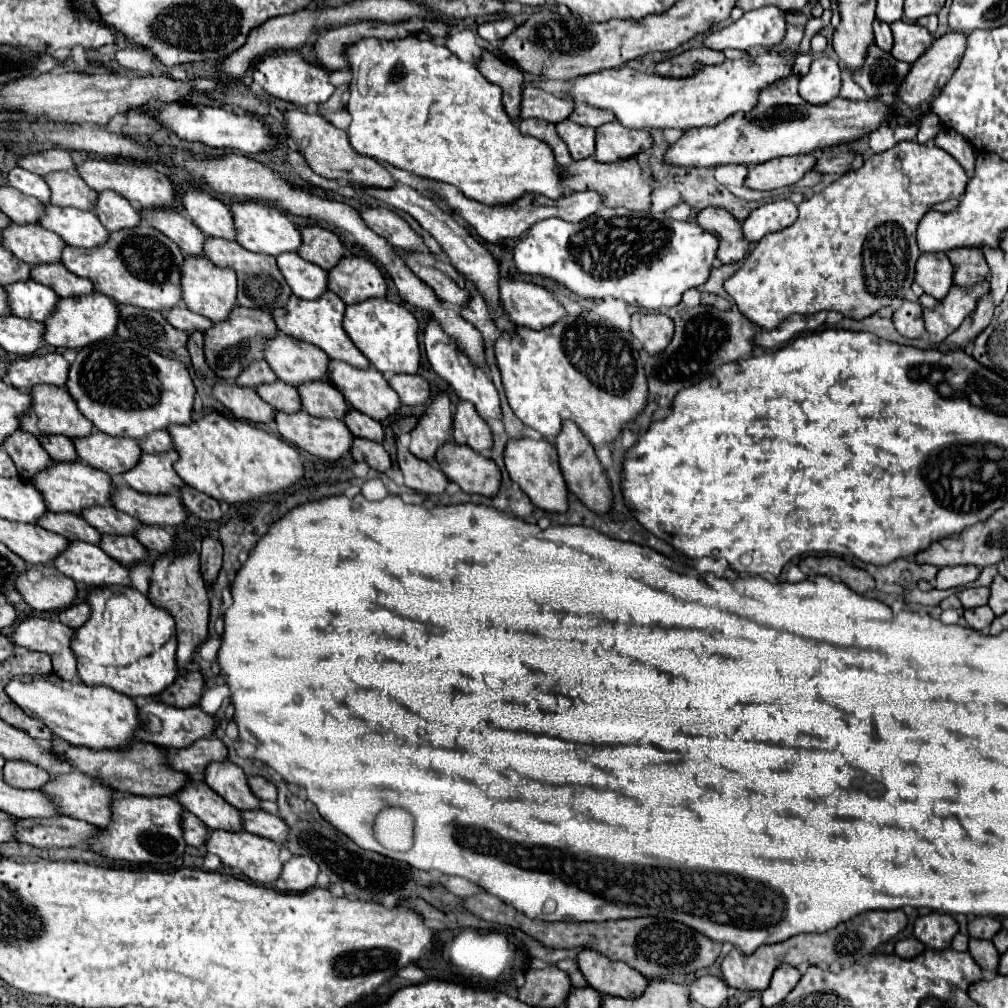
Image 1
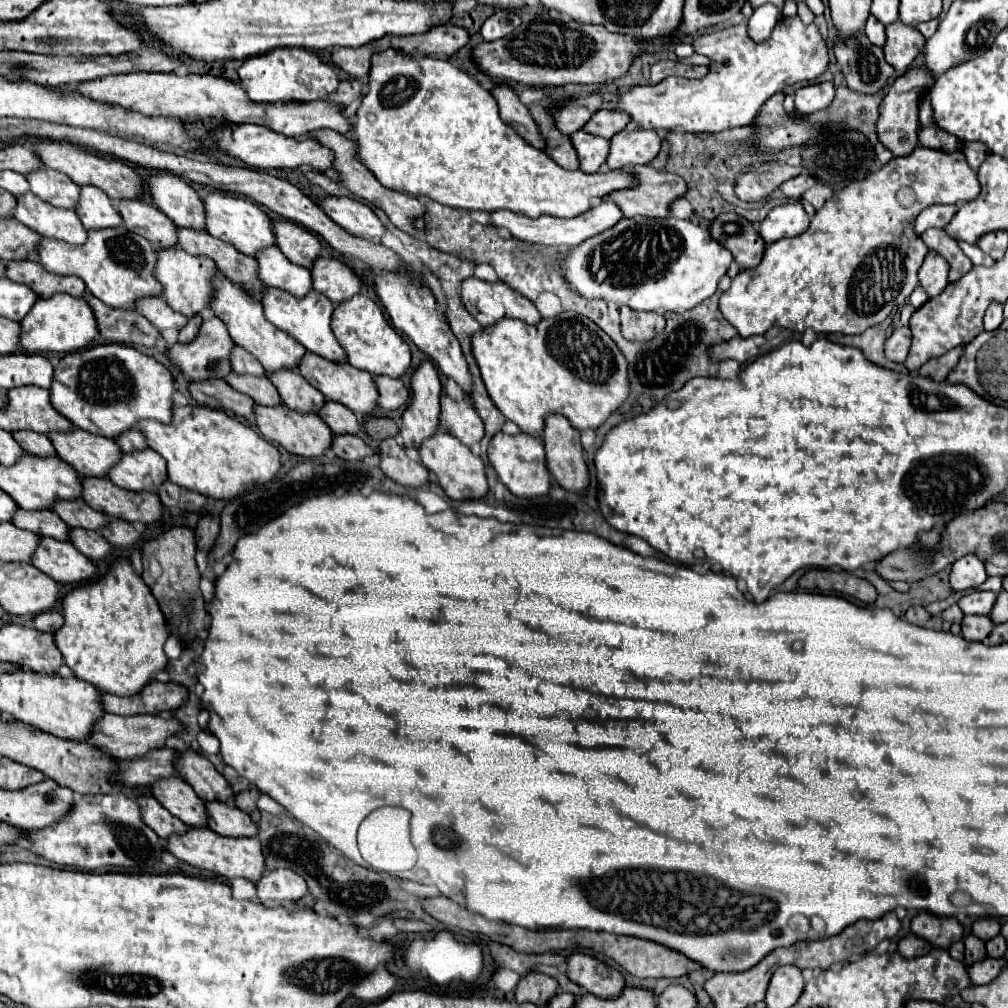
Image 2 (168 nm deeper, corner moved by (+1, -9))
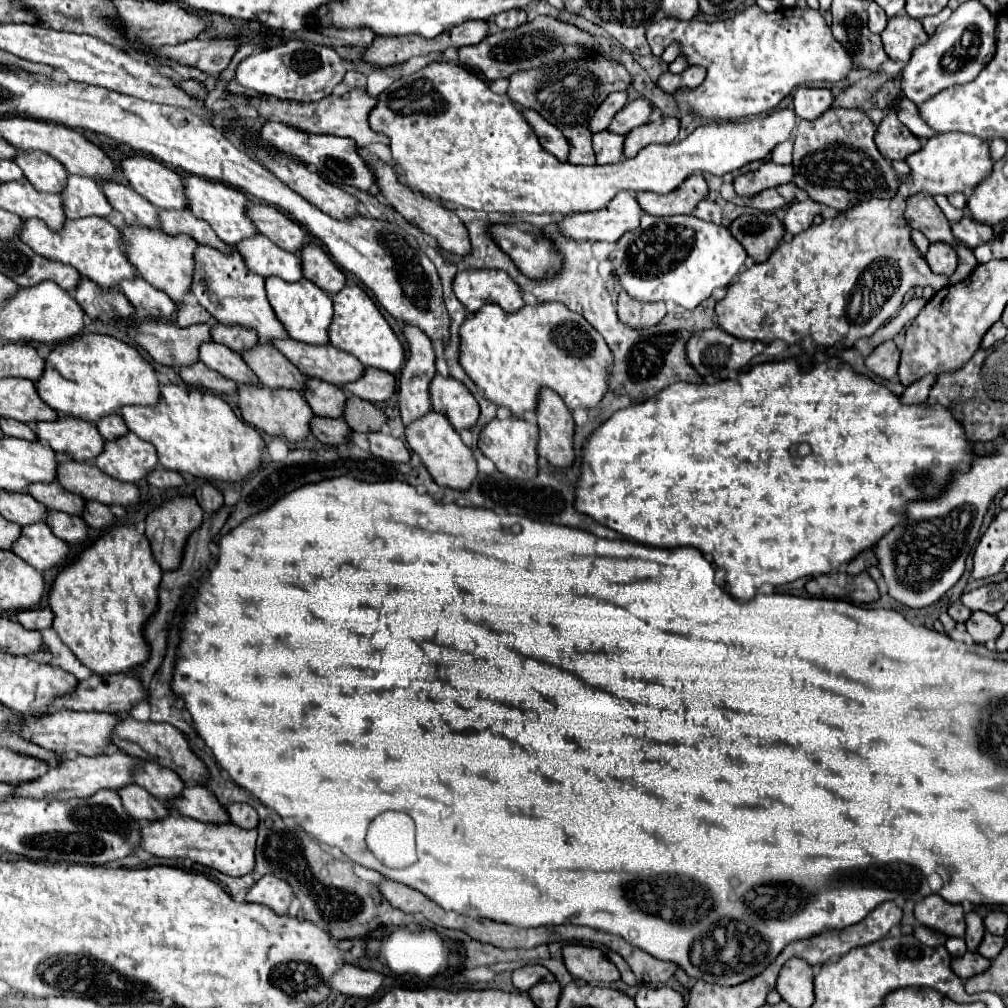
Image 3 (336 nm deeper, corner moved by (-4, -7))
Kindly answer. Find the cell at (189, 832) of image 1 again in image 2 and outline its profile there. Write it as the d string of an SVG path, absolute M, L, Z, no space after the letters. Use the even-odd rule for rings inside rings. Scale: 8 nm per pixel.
M150 795L140 797L138 805L142 809L142 819L146 821L146 825L150 825L164 839L168 839L170 835L182 835L182 833L186 833L190 829L178 817L170 815L162 805L158 805L158 801L154 797L150 797Z

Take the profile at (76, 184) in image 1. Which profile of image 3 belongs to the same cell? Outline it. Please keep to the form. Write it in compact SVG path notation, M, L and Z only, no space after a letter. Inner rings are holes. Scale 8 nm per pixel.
M19 151L13 159L23 175L33 183L37 191L45 193L61 193L67 181L67 171L57 159L43 155L41 151Z

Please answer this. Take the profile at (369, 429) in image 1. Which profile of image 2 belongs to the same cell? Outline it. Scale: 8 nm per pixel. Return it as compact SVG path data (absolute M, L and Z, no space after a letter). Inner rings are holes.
M326 401L326 405L320 409L318 413L324 423L338 435L338 433L352 433L352 435L358 435L362 425L358 421L358 417L348 409L344 407L342 403L334 403L334 401Z

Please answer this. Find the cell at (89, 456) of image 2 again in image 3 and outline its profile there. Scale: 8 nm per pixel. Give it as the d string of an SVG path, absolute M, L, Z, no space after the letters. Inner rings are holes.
M83 419L39 421L33 427L37 439L49 445L57 455L67 455L73 461L93 461L103 451L103 437L93 423Z

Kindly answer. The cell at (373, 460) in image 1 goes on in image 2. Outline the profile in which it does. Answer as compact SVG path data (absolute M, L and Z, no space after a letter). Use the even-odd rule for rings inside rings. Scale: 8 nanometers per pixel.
M336 435L332 443L332 451L344 461L362 461L374 455L372 447L366 445L362 437L356 435Z

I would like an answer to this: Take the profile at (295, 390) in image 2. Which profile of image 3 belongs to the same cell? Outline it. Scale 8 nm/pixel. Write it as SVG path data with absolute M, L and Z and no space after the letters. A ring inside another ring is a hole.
M257 343L255 347L243 351L241 357L267 387L287 387L301 391L303 383L307 381L307 377L269 343Z

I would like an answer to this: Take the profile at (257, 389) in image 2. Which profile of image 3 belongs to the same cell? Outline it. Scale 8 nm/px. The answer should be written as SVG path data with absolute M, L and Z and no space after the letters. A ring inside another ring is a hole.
M215 341L201 343L199 359L207 367L211 367L217 373L225 375L227 379L233 379L235 383L245 383L245 385L253 383L253 385L259 385L257 375L247 367L247 363L241 359L241 355L231 351L229 347L223 347L221 343L215 343Z

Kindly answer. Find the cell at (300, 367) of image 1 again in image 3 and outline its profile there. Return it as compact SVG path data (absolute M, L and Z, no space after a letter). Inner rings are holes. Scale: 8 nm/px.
M197 245L191 293L219 323L257 329L261 343L267 343L277 337L287 337L283 325L271 311L271 305L265 297L265 279L261 275L255 275L253 271L249 271L249 267L243 263L243 257L239 255L239 251L223 253L213 247L207 247L207 245Z

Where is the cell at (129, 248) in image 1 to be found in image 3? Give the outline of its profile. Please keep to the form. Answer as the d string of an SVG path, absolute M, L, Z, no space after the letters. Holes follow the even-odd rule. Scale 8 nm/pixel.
M83 217L71 221L67 219L63 231L51 231L39 219L23 219L19 229L19 239L39 255L75 267L83 277L89 277L101 287L113 287L119 285L119 281L123 279L135 277L135 267L129 263L129 259L119 247L121 239L117 227L113 227L107 219L101 217Z

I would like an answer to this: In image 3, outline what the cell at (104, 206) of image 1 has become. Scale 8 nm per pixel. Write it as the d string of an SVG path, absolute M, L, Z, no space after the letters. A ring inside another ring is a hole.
M67 175L67 185L61 191L63 213L67 219L79 217L107 217L111 213L111 205L105 199L99 183L93 177L85 175Z

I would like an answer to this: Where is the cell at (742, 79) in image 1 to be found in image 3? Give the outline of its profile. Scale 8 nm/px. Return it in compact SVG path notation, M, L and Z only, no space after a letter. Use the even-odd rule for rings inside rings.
M751 5L727 21L713 23L697 19L661 19L647 29L647 39L655 55L661 55L667 45L679 43L681 55L689 65L701 65L707 69L701 87L679 91L675 93L675 99L689 103L697 115L723 121L753 117L775 109L795 87L811 81L837 83L855 69L851 53L847 53L847 49L833 37L823 15L799 7L767 13L757 5Z

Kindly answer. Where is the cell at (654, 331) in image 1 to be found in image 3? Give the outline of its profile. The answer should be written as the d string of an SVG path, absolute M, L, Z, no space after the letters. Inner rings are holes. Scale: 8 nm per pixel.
M625 291L619 293L617 315L629 327L653 327L665 317L665 303L639 303Z

